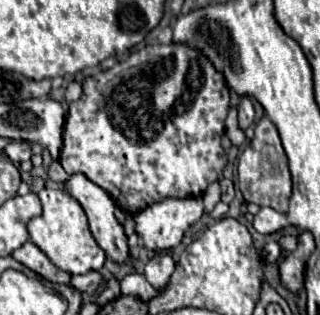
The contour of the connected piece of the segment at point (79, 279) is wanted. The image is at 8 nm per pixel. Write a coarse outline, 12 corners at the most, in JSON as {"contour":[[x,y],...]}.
{"contour":[[98,271],[74,275],[70,285],[76,291],[92,293],[100,287]]}

